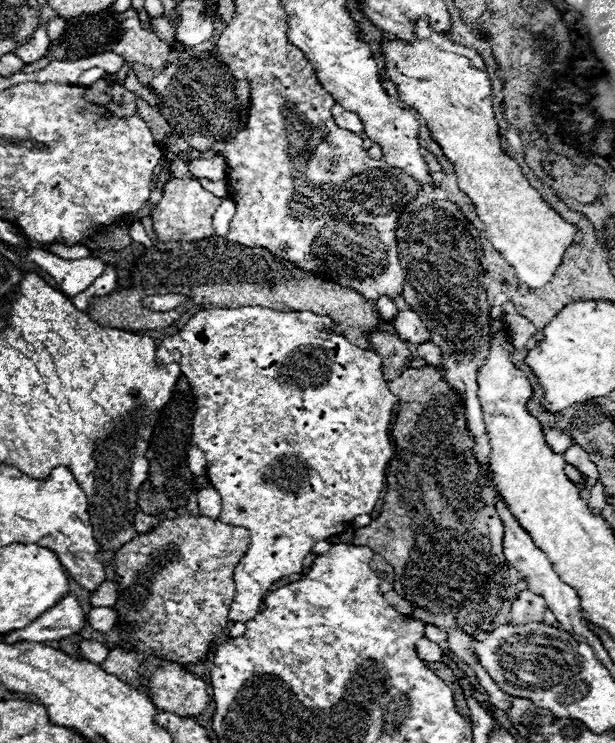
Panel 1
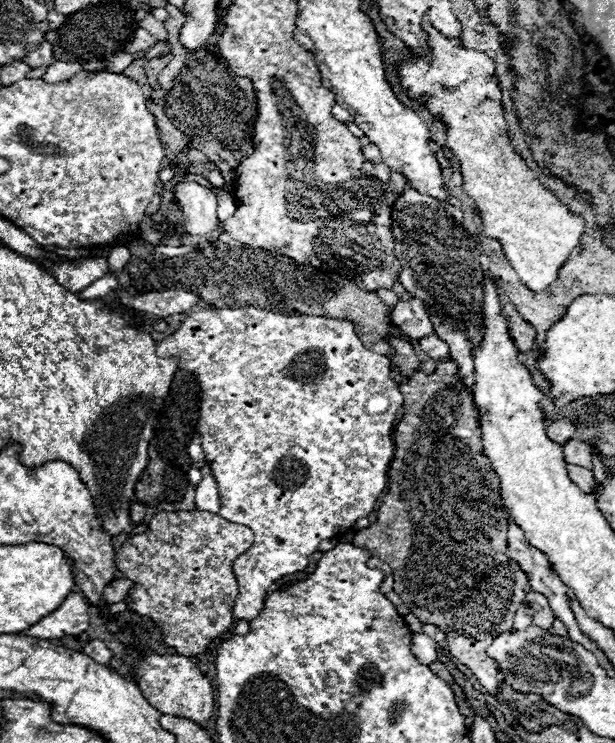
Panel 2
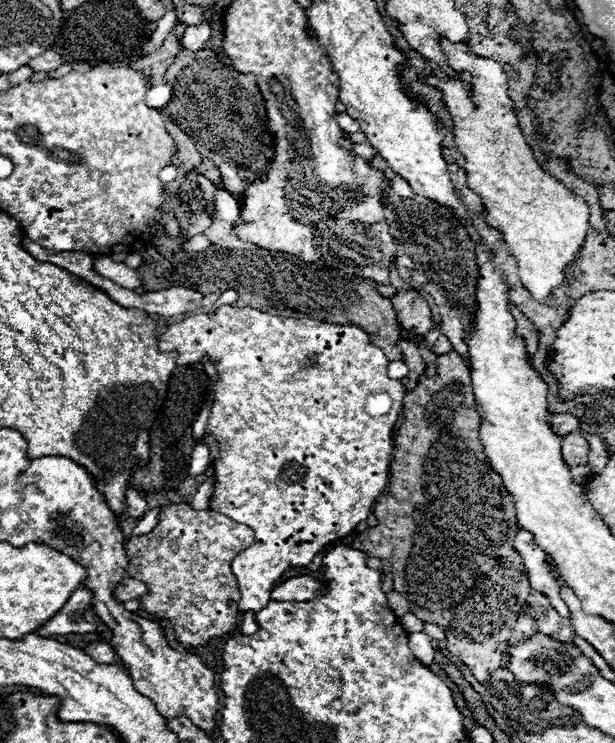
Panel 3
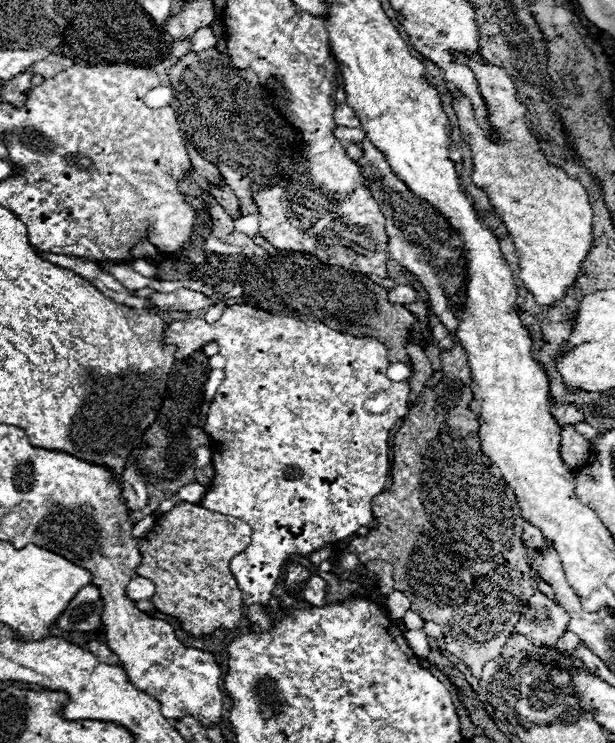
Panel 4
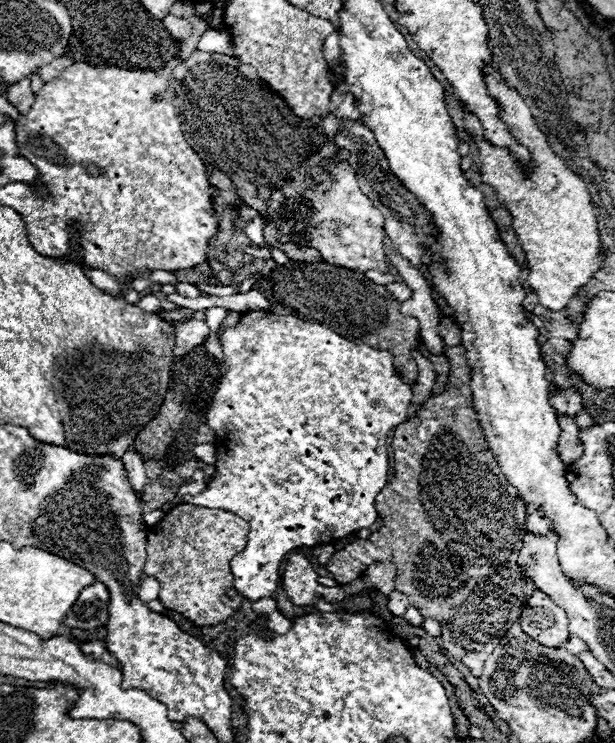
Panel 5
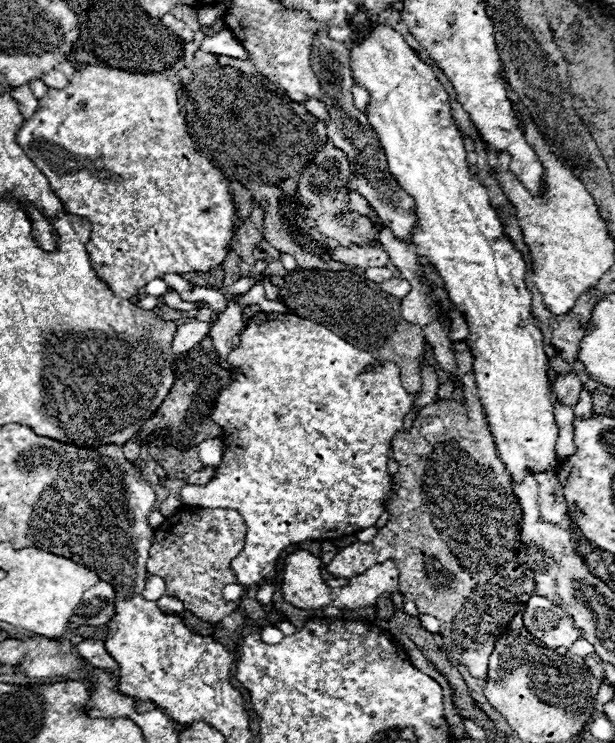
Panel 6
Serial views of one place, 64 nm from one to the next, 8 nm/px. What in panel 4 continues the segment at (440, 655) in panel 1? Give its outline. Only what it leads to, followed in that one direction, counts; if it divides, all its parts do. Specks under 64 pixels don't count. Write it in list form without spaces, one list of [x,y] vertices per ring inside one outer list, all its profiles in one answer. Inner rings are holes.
[[[408,630],[404,632],[404,638],[408,640],[408,646],[416,652],[416,656],[420,660],[426,660],[428,658],[428,652],[430,652],[430,646],[428,646],[428,636],[424,634],[424,630]]]

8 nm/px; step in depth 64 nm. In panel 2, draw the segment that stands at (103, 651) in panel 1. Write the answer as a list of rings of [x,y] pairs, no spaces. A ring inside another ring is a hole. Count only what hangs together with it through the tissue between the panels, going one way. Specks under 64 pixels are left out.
[[[90,640],[84,650],[82,650],[86,656],[90,656],[92,660],[96,660],[98,664],[108,664],[110,658],[112,658],[112,652],[104,646],[104,642],[100,640]]]

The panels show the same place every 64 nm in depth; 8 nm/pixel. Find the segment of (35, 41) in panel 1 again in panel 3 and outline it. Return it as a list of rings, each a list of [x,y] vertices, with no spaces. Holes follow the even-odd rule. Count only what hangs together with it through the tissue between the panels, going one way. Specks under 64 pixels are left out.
[[[46,48],[40,56],[36,56],[36,58],[32,58],[32,60],[28,62],[28,66],[30,66],[34,72],[50,72],[50,70],[58,68],[60,64],[64,64],[64,60],[62,60],[52,48]]]

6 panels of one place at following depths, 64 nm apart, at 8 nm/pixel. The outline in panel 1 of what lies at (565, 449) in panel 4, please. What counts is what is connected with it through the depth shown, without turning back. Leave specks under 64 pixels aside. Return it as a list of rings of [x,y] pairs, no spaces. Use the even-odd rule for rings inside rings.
[[[570,446],[568,452],[564,452],[564,460],[566,460],[566,464],[572,464],[574,468],[578,468],[586,476],[586,490],[592,490],[598,480],[598,470],[590,462],[588,454],[578,446]]]

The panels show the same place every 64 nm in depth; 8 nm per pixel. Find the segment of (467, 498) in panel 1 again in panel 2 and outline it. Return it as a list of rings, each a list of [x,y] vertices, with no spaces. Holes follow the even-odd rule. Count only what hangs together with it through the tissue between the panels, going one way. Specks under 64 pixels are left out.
[[[440,360],[436,362],[436,370],[432,374],[418,370],[408,376],[408,382],[398,384],[404,396],[404,414],[394,432],[394,460],[402,461],[390,462],[388,486],[382,496],[382,506],[378,508],[378,520],[368,528],[358,530],[352,544],[372,550],[374,556],[388,562],[394,570],[396,586],[404,586],[394,588],[396,594],[400,594],[420,622],[434,624],[446,634],[454,634],[446,638],[448,650],[464,666],[468,666],[478,682],[494,696],[498,692],[498,674],[494,662],[486,658],[486,648],[496,634],[512,630],[514,612],[524,600],[528,580],[526,574],[520,572],[520,566],[506,556],[508,510],[498,494],[498,478],[490,466],[490,460],[482,454],[480,428],[476,424],[472,396],[466,392],[464,384],[454,378],[454,372],[456,362]]]

